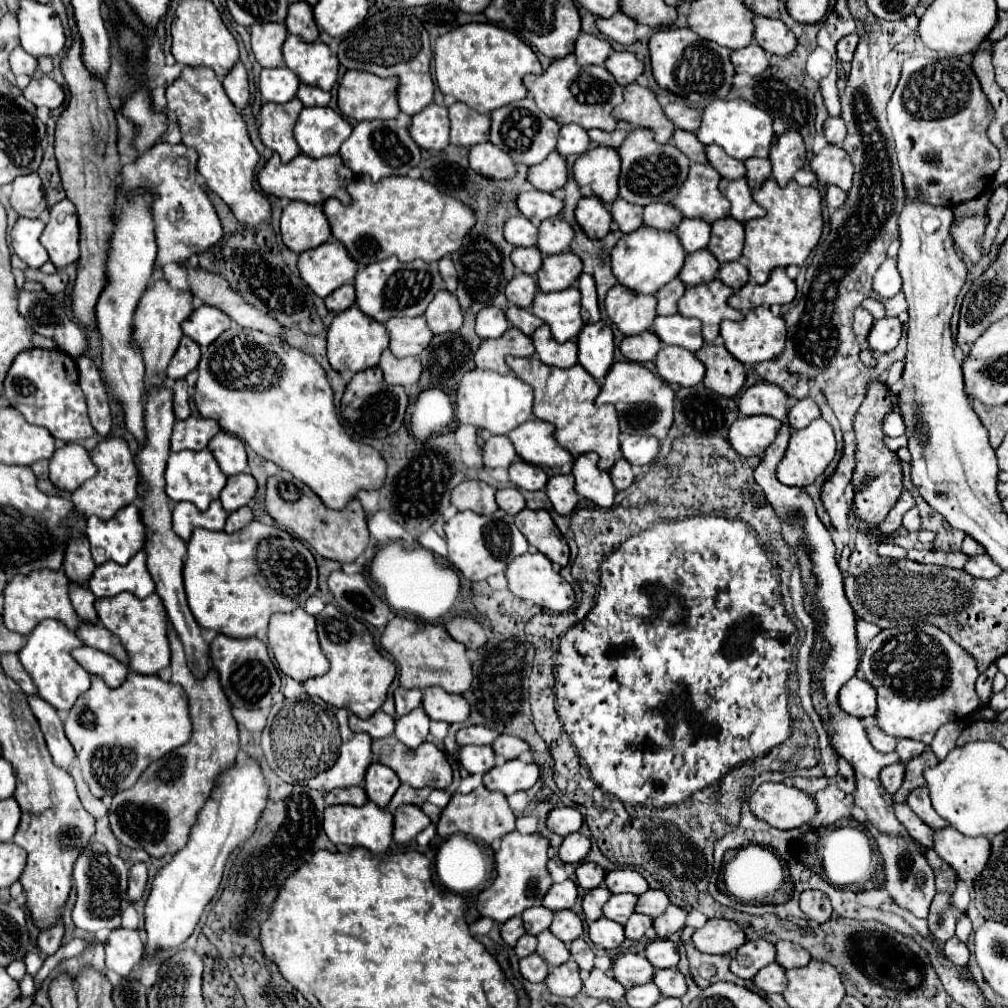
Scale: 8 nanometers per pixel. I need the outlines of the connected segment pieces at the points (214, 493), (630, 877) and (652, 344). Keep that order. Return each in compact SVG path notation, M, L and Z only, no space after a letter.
M208 449L202 451L178 451L172 453L168 457L168 465L166 465L166 495L174 501L190 501L194 503L200 511L206 511L206 507L218 499L220 491L226 485L226 475L222 473L222 469L218 467L218 461L214 459L214 455Z
M634 869L608 871L606 873L606 887L612 893L632 893L632 895L642 895L650 889L644 875L634 871Z
M646 331L634 337L624 337L620 351L628 361L646 363L646 361L654 361L660 347L662 347L662 341L658 339L658 335L654 331Z

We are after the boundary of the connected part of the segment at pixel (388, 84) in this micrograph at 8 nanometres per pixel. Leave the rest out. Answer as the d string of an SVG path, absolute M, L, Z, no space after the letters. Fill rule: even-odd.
M346 71L338 89L338 109L344 117L394 119L398 109L398 77L382 79L366 71Z

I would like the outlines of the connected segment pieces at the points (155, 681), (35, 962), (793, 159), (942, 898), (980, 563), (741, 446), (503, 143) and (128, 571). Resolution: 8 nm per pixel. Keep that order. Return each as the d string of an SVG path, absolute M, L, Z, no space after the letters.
M130 673L118 689L106 687L102 679L92 675L90 689L70 709L64 729L94 797L130 789L152 761L186 745L192 735L182 687L142 673Z
M28 951L26 953L26 959L24 959L24 963L26 963L26 969L28 969L28 975L32 975L32 977L36 977L36 973L40 971L40 967L42 967L42 959L34 953L34 951Z
M786 131L784 135L776 137L770 149L770 161L772 177L778 181L778 185L786 187L794 173L806 163L806 147L802 135L798 131Z
M936 893L932 905L930 905L930 915L928 915L928 927L932 935L944 943L954 937L954 925L956 919L960 917L958 911L954 911L950 905L950 895L946 893Z
M974 555L968 559L966 567L964 567L966 573L974 575L974 577L982 577L982 579L994 579L1000 575L1000 567L990 559L990 555Z
M768 415L738 417L738 421L734 421L734 427L730 427L728 441L740 455L760 457L774 443L782 427L784 427L782 421Z
M526 97L520 101L514 101L506 107L500 107L490 113L492 117L492 131L490 131L490 141L506 151L516 163L524 163L528 167L542 163L554 149L556 149L556 139L560 125L554 123L548 115L542 115L538 107L534 107L534 99Z
M138 551L138 555L134 555L126 565L118 565L114 561L98 565L88 587L96 597L112 597L122 591L130 591L142 599L154 593L154 581L146 569L146 553Z

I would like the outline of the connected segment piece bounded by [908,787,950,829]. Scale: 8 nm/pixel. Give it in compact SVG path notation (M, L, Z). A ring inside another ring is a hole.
M926 787L914 789L914 793L908 795L908 805L910 805L912 811L914 811L926 825L930 825L932 829L944 829L944 827L950 825L946 819L942 819L942 817L934 811Z

